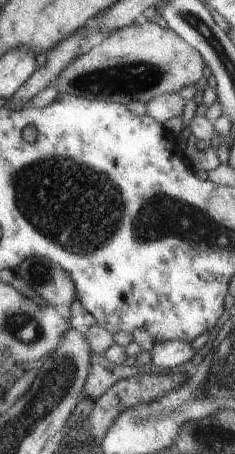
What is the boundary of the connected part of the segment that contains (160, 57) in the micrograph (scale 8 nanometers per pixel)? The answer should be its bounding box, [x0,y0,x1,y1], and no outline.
[53,16,204,104]

